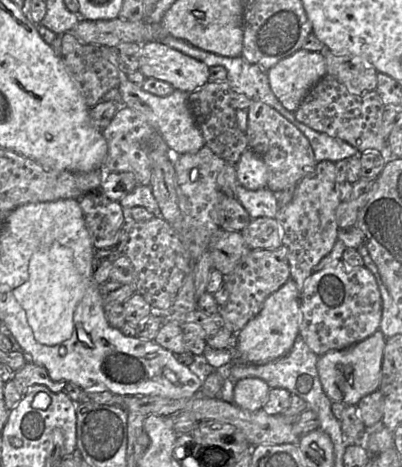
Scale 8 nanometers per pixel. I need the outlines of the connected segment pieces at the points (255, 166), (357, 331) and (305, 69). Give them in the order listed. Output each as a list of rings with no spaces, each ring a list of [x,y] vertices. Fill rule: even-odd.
[[[247,148],[241,155],[236,166],[238,183],[247,190],[266,188],[267,167],[263,160],[251,149]]]
[[[342,260],[313,273],[300,295],[299,335],[307,346],[321,356],[329,351],[344,350],[371,336],[379,329],[382,300],[374,275],[365,267],[349,267]]]
[[[298,49],[268,71],[270,88],[290,112],[300,106],[308,91],[326,75],[323,53]]]

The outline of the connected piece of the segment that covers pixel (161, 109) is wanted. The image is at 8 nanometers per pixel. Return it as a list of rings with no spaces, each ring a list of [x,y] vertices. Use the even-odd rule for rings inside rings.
[[[121,74],[121,80],[117,89],[121,94],[123,104],[144,115],[147,121],[160,133],[169,147],[168,158],[173,165],[179,155],[196,153],[205,146],[203,135],[196,125],[188,105],[187,99],[190,93],[175,89],[168,96],[155,96],[135,87],[127,79],[127,76],[123,74]]]

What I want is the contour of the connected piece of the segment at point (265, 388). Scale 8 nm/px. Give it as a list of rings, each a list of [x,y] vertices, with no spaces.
[[[256,377],[243,378],[234,382],[233,403],[247,411],[262,409],[267,401],[270,387]]]

